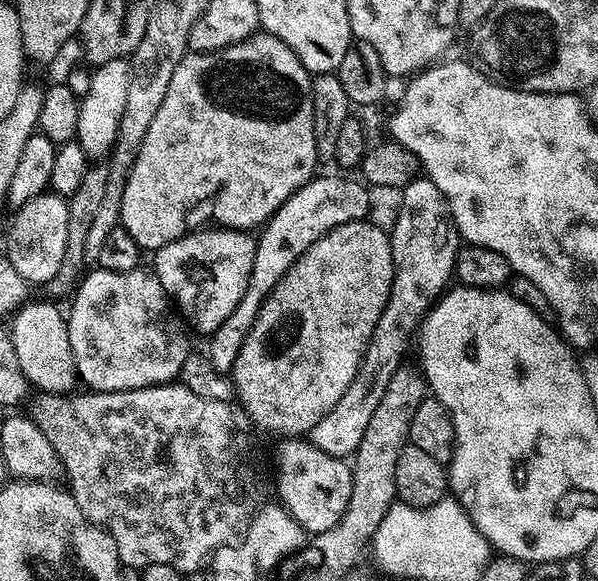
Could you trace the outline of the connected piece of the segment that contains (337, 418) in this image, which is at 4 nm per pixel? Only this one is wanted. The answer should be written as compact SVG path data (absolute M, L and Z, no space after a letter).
M418 178L400 189L399 196L401 209L397 212L397 221L391 227L393 281L387 306L383 314L379 314L375 334L371 334L371 342L351 386L343 390L343 398L339 398L332 410L322 420L315 422L313 429L307 433L316 448L338 458L354 455L371 414L375 414L376 407L386 393L391 376L403 365L404 356L409 352L409 343L412 340L414 343L426 312L450 287L455 276L459 233L449 203L439 186L435 186L435 182L428 178Z

